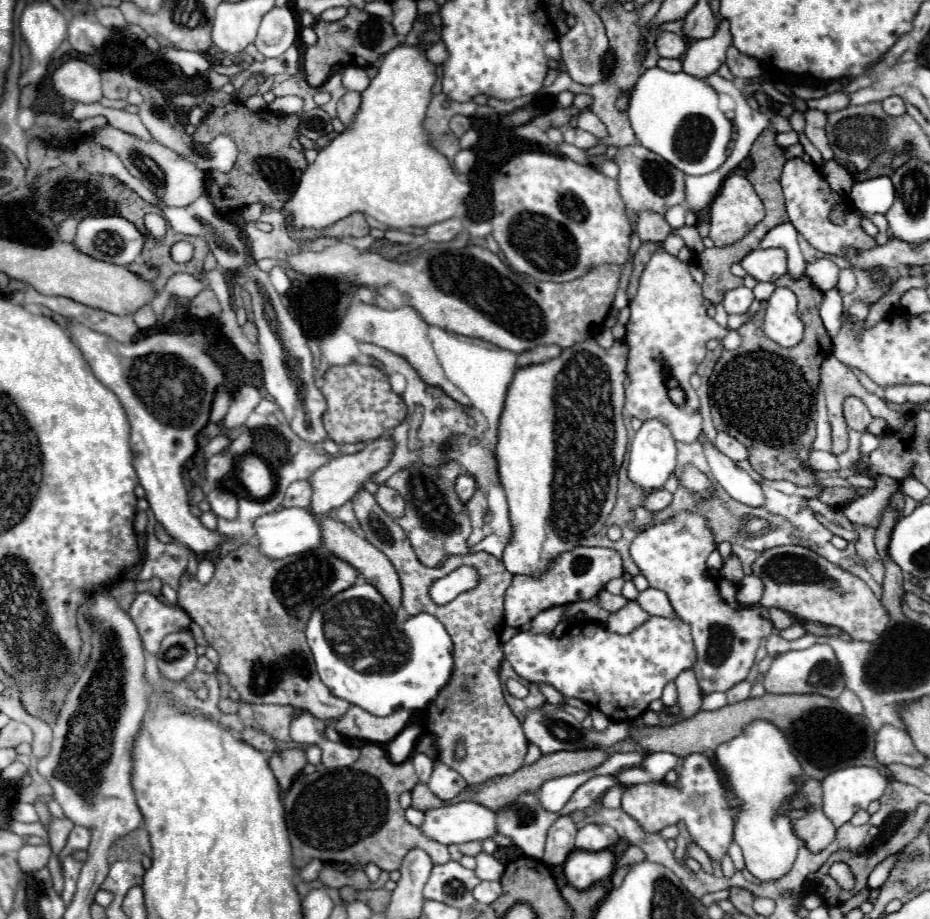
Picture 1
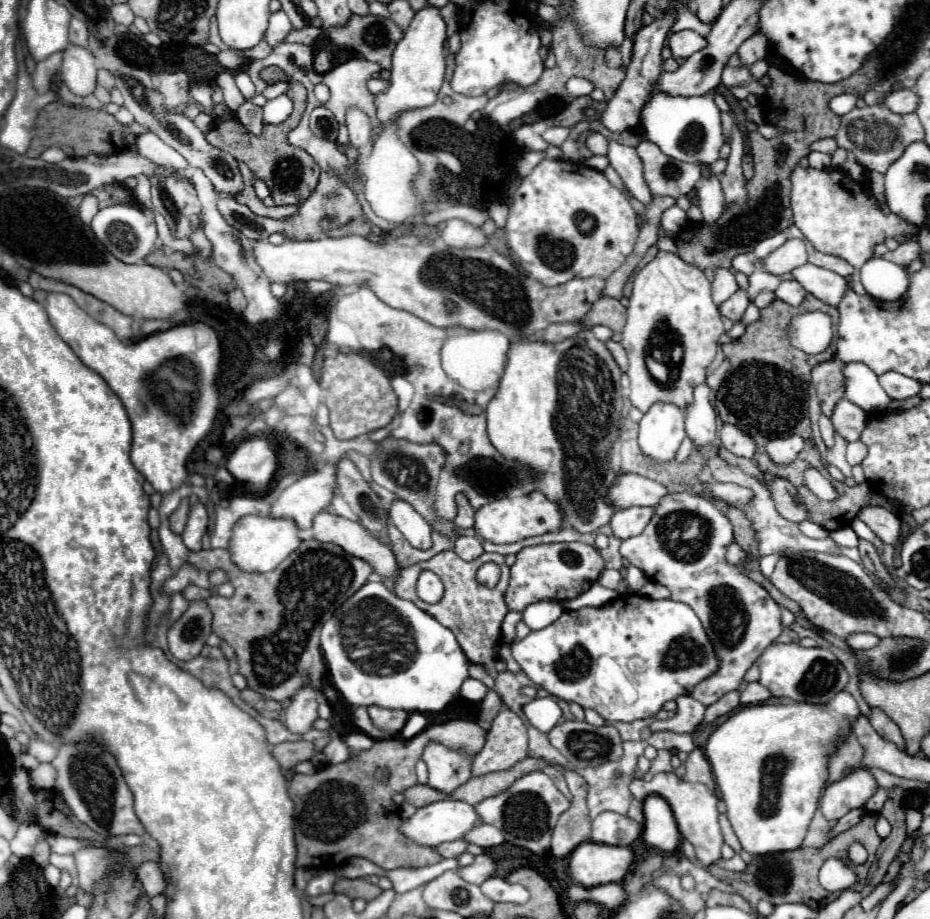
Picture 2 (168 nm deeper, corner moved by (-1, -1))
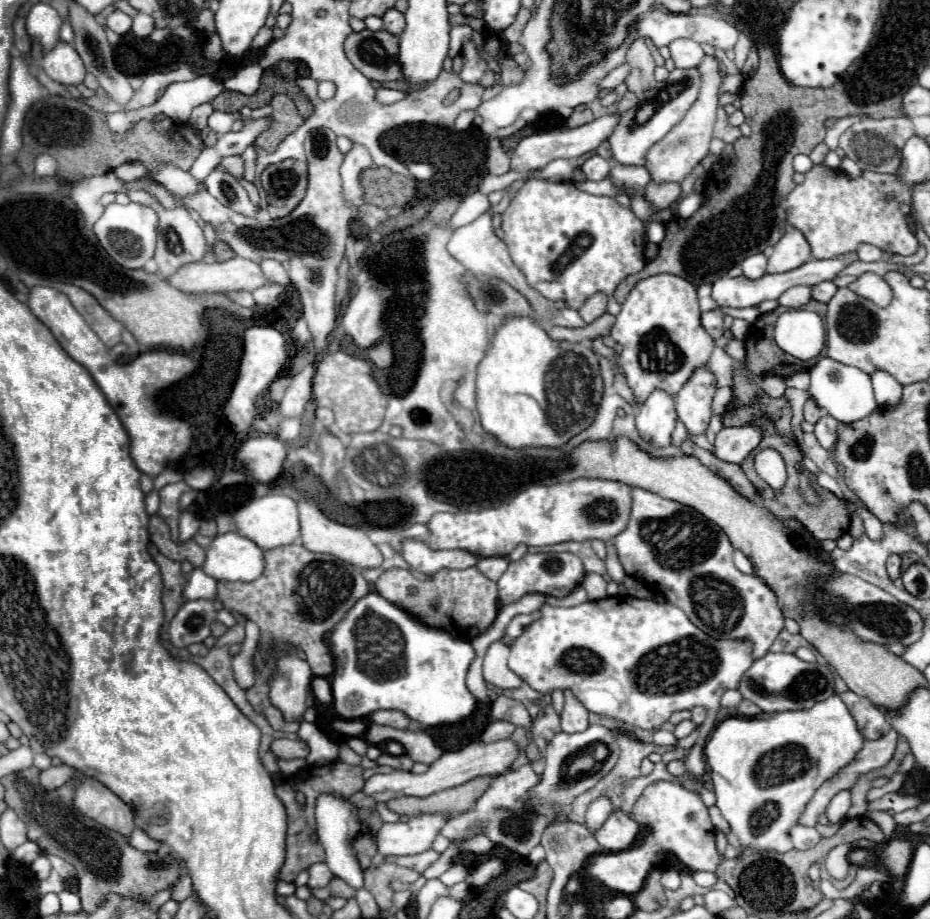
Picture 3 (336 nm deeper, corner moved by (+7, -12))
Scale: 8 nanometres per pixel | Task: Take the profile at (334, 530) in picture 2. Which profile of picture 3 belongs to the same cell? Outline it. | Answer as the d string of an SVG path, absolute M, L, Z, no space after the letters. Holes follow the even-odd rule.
M299 501L299 519L301 519L301 543L305 545L305 549L313 551L313 553L329 553L339 557L341 561L355 565L359 569L375 569L381 567L383 563L383 555L377 549L377 545L371 543L371 539L359 529L359 527L349 527L349 525L341 525L335 523L331 519L327 519L313 501Z

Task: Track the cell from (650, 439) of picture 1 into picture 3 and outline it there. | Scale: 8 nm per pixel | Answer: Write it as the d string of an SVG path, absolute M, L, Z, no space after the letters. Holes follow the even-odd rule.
M653 391L645 405L639 407L635 415L635 425L641 439L649 441L653 447L663 449L671 445L671 433L675 429L675 403L665 391Z

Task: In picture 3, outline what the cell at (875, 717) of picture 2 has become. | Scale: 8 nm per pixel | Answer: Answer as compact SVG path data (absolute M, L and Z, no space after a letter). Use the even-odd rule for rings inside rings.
M845 691L841 695L841 699L849 707L853 719L857 721L857 727L865 739L877 739L891 731L891 723L887 721L887 717L877 707L873 707L869 701L865 701L863 697L857 697L855 693Z

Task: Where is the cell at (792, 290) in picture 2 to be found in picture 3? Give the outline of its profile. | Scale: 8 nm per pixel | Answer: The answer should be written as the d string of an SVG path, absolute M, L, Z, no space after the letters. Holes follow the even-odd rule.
M799 285L793 289L787 289L781 297L779 297L779 305L785 309L801 309L803 305L807 305L811 301L811 287Z

